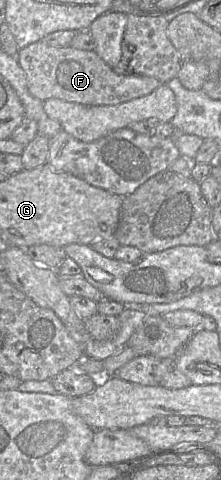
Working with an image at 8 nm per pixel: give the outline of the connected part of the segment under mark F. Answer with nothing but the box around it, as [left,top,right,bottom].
[16,40,162,106]

